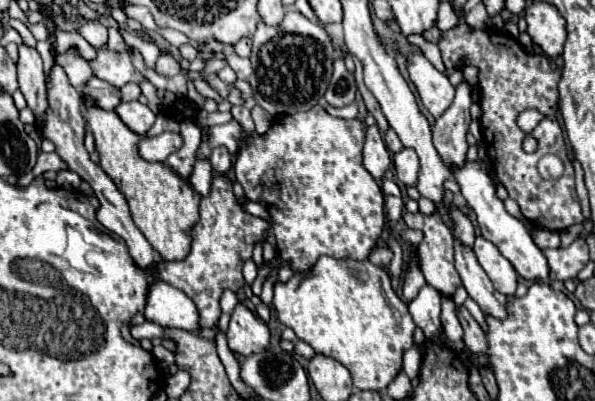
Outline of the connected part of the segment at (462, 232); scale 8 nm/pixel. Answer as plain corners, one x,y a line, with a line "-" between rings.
450,207
450,215
454,217
454,235
460,241
466,241
466,245
474,245
474,225
470,221
468,215
462,215
460,211
456,211
454,207

